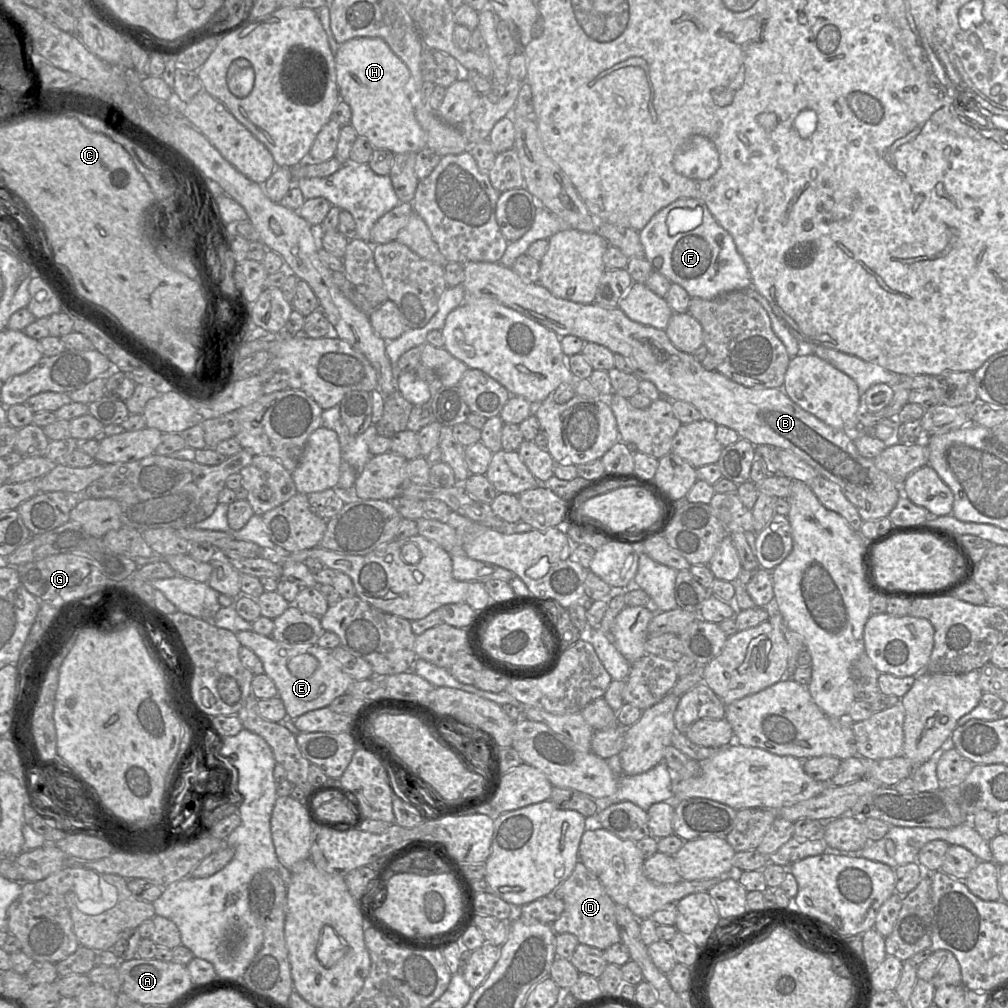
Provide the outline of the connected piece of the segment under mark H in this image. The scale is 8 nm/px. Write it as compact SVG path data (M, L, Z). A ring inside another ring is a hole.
M357 37L339 45L335 54L336 81L340 99L351 109L351 125L358 136L365 137L375 149L386 149L394 155L427 147L426 135L418 123L408 97L410 71L407 65L380 37Z

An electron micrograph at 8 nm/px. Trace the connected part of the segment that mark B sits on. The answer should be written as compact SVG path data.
M466 262L463 264L463 269L465 273L462 283L464 287L463 303L494 300L544 325L559 337L574 335L585 342L603 345L613 353L623 355L632 361L634 374L639 379L649 380L655 384L661 393L661 397L666 397L671 401L682 400L692 404L699 410L702 418L735 430L740 438L748 440L754 446L766 444L794 453L810 465L817 472L817 475L837 484L845 497L856 507L862 521L888 517L901 494L903 494L901 486L894 483L886 473L879 470L873 459L865 458L858 453L851 433L829 426L802 409L787 396L783 387L750 388L732 381L717 370L708 371L692 354L677 349L668 338L665 330L631 320L618 306L604 308L594 302L583 304L558 298L540 283L525 281L511 267L505 267L500 263Z

